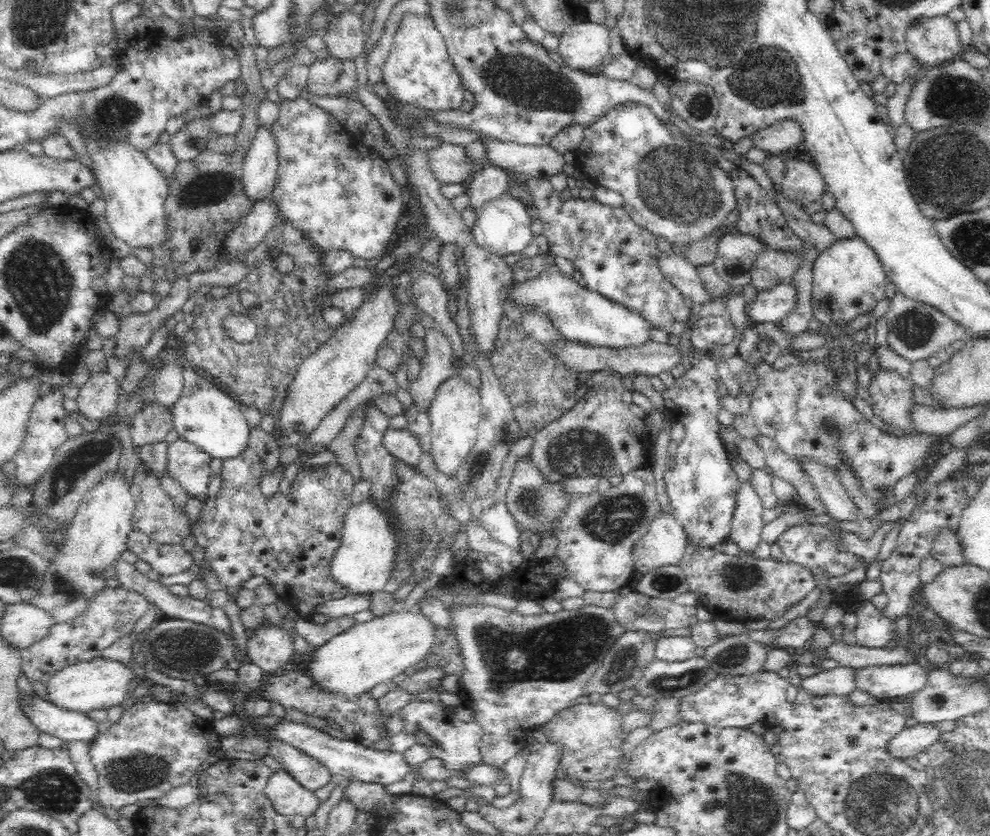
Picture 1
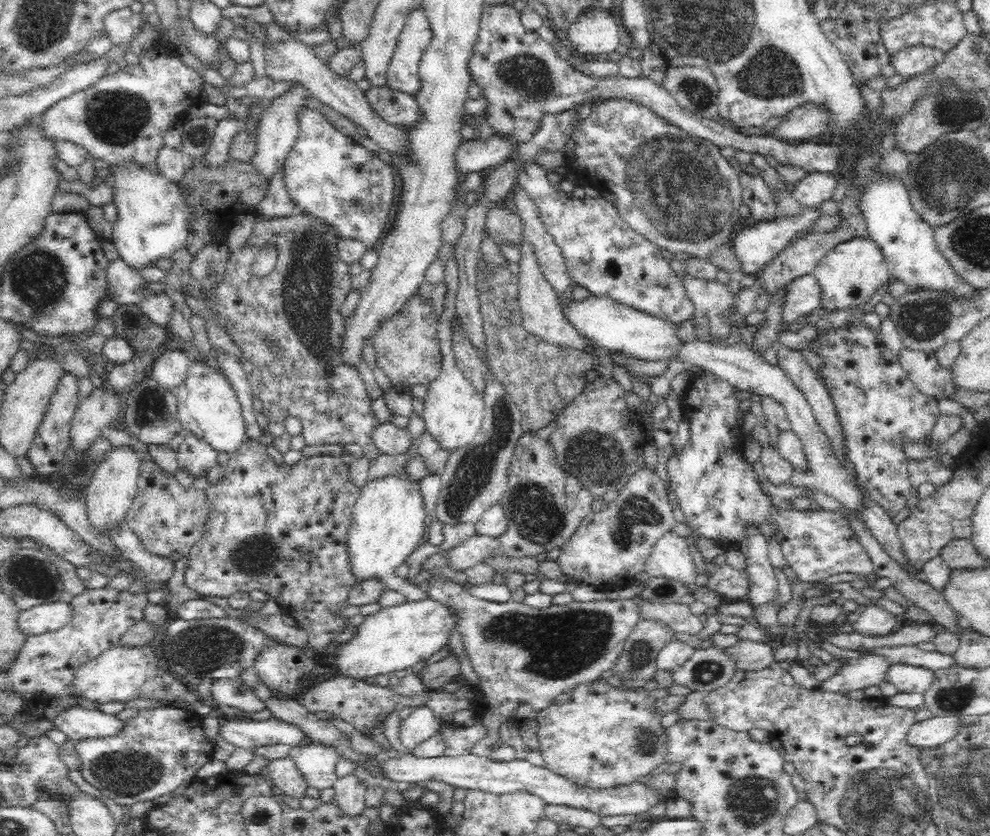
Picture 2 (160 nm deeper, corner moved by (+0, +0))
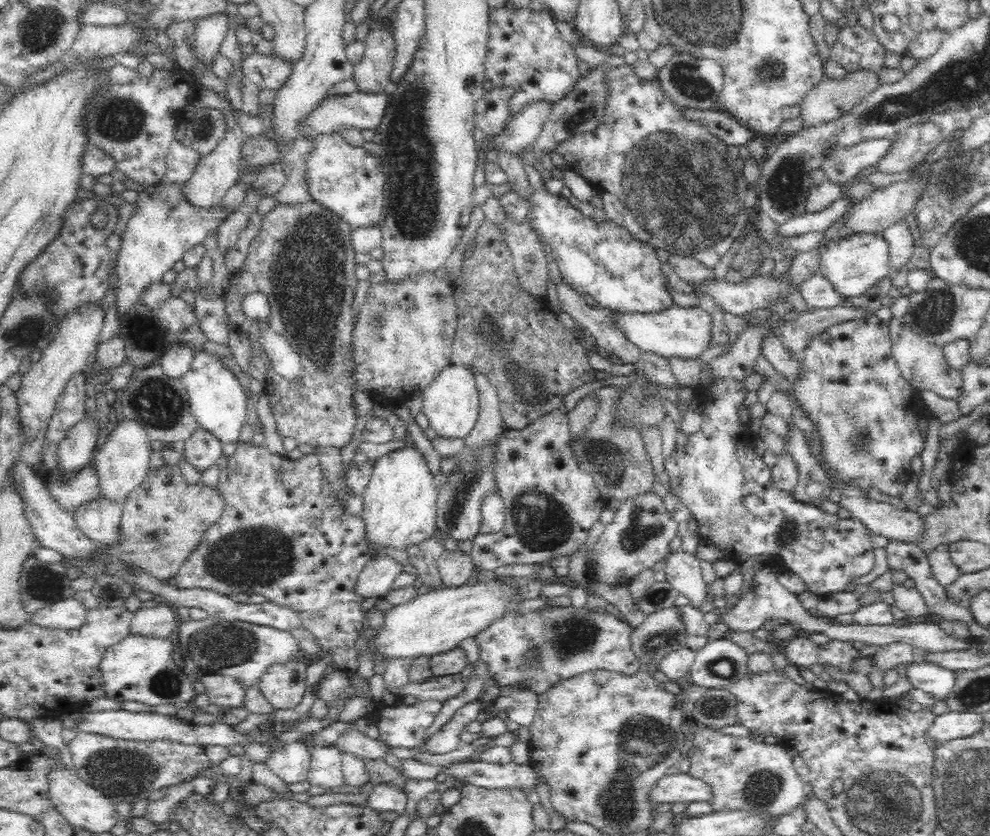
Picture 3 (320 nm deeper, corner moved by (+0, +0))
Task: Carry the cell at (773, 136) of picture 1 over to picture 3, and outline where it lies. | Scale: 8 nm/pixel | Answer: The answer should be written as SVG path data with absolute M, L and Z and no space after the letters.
M847 72L841 80L829 79L822 80L817 87L810 89L804 100L799 103L799 115L801 126L803 128L814 128L814 126L822 126L826 122L838 120L840 116L850 112L850 109L858 104L867 94L870 94L878 85L879 72Z

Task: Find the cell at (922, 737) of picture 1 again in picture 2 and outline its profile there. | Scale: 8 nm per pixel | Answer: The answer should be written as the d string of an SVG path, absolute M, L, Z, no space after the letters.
M934 716L923 721L916 720L905 734L905 741L908 746L919 748L921 752L948 742L963 727L958 716Z

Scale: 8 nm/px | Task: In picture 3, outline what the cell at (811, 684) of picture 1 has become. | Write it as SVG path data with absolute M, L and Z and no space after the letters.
M888 644L878 648L870 657L870 672L866 674L866 678L870 680L870 684L876 688L885 688L882 678L886 672L890 672L892 668L898 668L900 664L912 663L912 647L906 644Z

